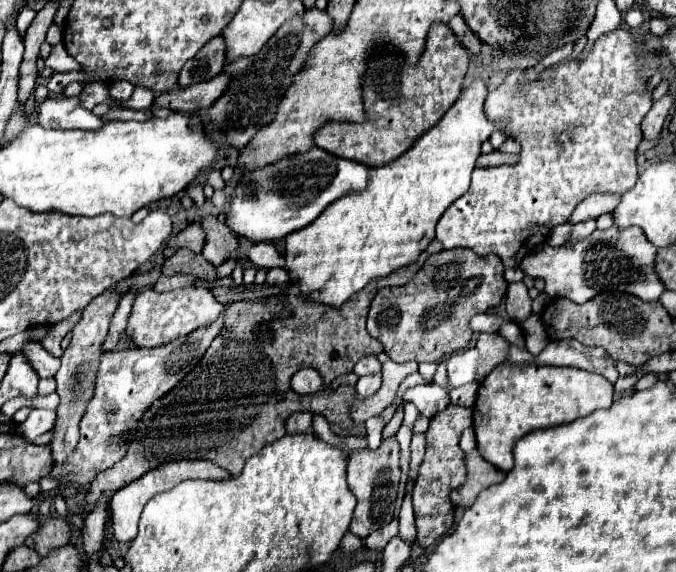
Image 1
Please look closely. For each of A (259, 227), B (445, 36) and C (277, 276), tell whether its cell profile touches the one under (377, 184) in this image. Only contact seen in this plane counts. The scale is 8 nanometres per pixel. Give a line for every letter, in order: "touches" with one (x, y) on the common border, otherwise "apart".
A: touches (328, 205)
B: touches (420, 135)
C: touches (288, 272)

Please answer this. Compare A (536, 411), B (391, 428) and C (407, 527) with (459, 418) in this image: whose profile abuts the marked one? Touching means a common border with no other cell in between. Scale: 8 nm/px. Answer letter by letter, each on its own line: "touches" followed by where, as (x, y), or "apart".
A: touches (472, 417)
B: apart
C: touches (413, 510)

